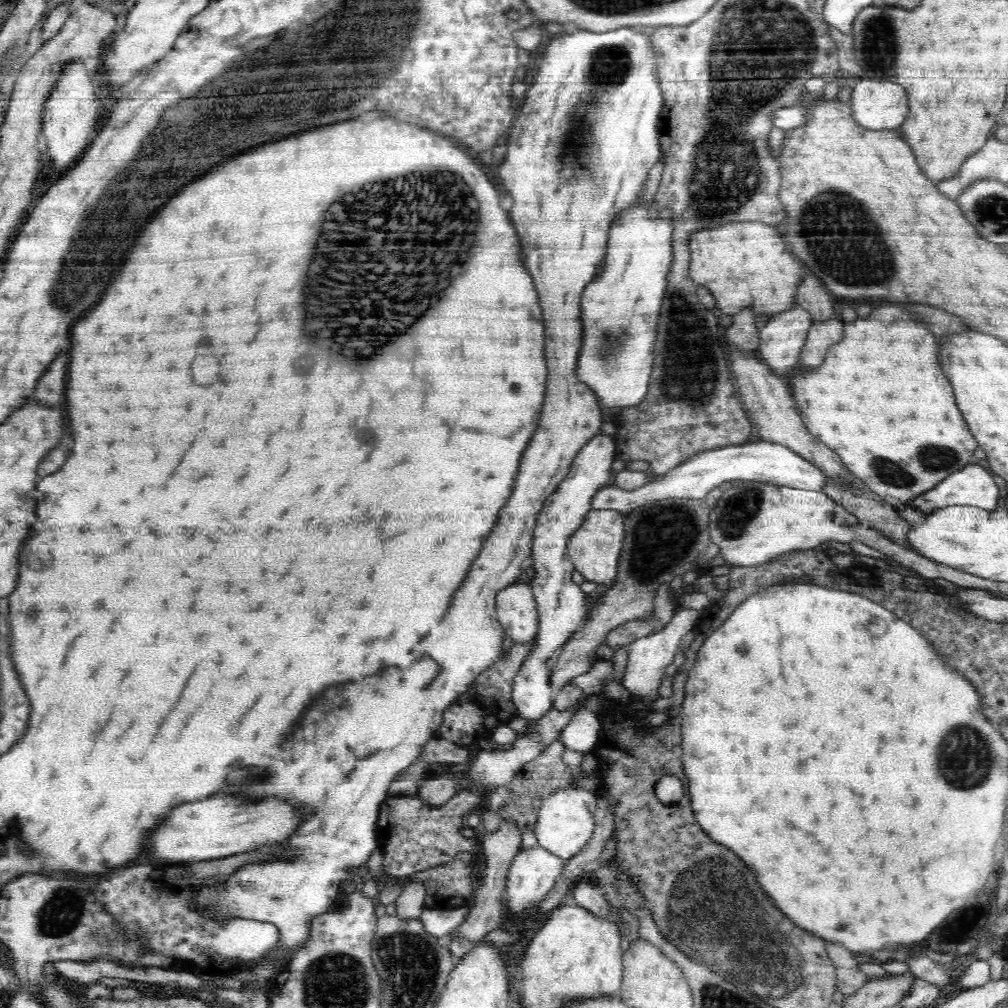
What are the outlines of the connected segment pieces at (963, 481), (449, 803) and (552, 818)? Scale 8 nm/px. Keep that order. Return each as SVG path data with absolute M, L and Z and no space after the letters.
M973 461L965 468L962 468L962 470L950 474L933 490L924 492L924 494L911 499L909 504L930 516L931 512L952 505L968 505L992 511L1001 505L1001 497L998 484L994 482L994 475Z
M483 784L470 785L438 806L424 803L417 794L389 794L382 802L376 830L377 848L384 853L383 870L386 878L407 879L413 872L446 864L458 853L478 851L476 839L462 836L459 830L464 814L479 813L485 809L486 798L491 790Z
M576 786L557 790L554 794L541 800L541 807L537 813L537 821L533 830L536 833L538 844L561 859L572 858L590 842L594 832L596 810L596 794Z

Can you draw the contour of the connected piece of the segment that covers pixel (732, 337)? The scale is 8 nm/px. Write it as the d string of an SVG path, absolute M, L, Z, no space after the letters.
M744 308L744 312L738 312L734 316L734 324L726 331L725 338L723 342L726 348L736 347L742 351L754 352L760 344L754 311Z

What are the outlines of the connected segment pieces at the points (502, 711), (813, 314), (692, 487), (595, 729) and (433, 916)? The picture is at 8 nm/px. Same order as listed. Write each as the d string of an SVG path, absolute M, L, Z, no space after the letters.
M536 639L526 644L513 643L507 653L501 654L490 668L478 675L470 688L444 711L443 724L437 736L468 747L480 738L487 738L496 728L506 726L515 718L517 712L511 695L514 678L535 645Z
M806 274L797 286L793 306L807 310L811 322L827 321L836 316L831 297L832 294L818 277Z
M766 442L742 443L698 452L694 457L670 470L662 477L650 479L645 486L634 491L622 490L618 487L603 487L591 499L592 510L616 510L627 514L643 504L669 498L699 499L710 493L712 488L727 484L732 480L764 482L804 491L823 493L829 484L828 477L818 466L811 464L786 445Z
M582 707L572 715L563 732L558 734L558 739L567 749L583 753L592 750L597 743L600 727L598 716Z
M470 905L460 906L454 910L428 910L425 908L419 916L419 921L428 935L440 939L462 925L469 910Z

